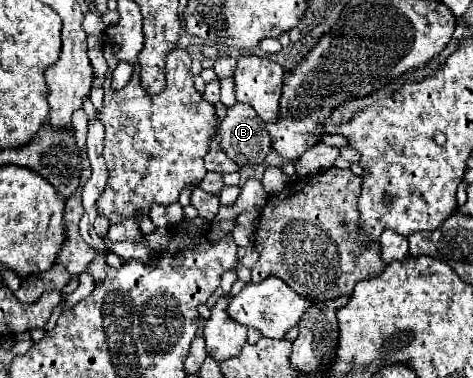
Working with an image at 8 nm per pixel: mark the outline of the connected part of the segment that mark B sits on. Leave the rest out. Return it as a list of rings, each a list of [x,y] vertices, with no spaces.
[[[234,103],[228,107],[216,133],[216,141],[238,165],[256,165],[264,161],[272,149],[266,123],[246,103]]]

